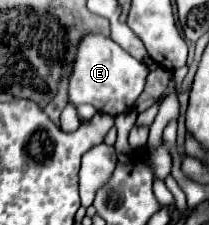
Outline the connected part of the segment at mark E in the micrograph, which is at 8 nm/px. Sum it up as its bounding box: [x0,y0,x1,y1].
[69,34,149,116]

